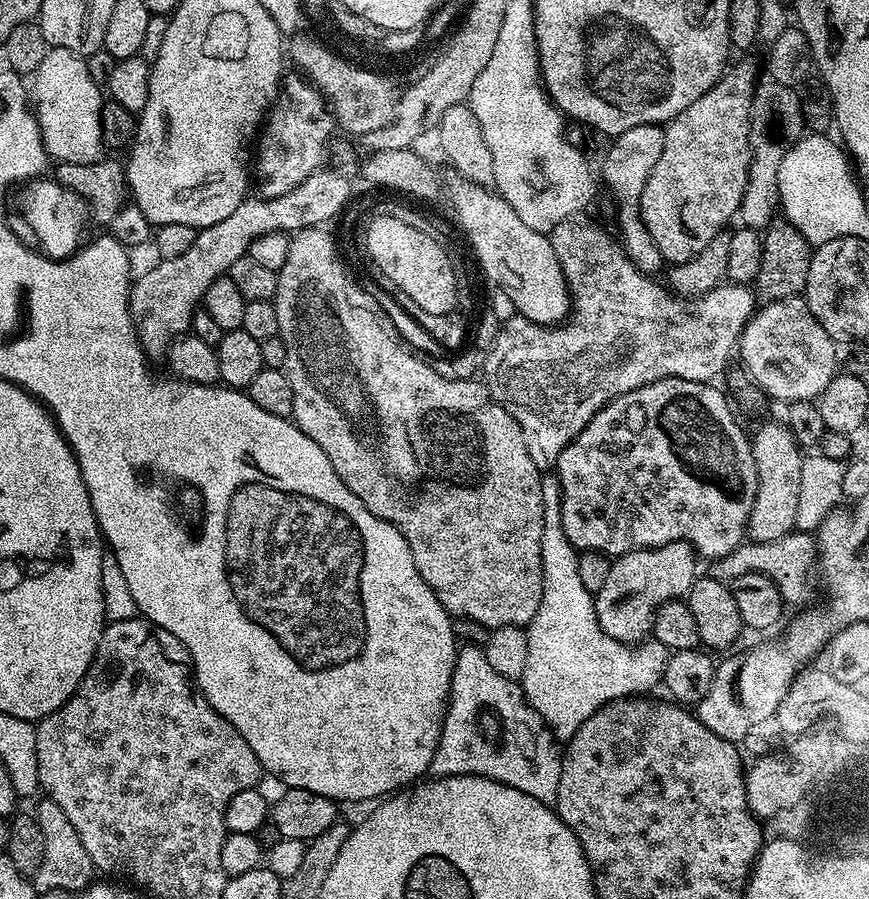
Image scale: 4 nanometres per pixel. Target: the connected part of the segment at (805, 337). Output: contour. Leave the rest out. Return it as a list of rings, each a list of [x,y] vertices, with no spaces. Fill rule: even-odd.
[[[803,295],[770,301],[757,307],[744,327],[738,345],[738,360],[744,363],[753,385],[765,397],[784,400],[785,405],[799,400],[815,401],[838,374],[837,341],[822,330],[818,318],[810,314]]]

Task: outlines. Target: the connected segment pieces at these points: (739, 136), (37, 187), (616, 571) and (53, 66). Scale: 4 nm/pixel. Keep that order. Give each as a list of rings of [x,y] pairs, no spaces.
[[[740,60],[735,64],[736,61],[702,98],[690,102],[682,114],[668,121],[664,128],[666,142],[662,145],[662,155],[642,190],[640,216],[646,230],[650,230],[650,238],[654,238],[654,246],[658,246],[665,261],[672,266],[697,256],[710,238],[729,227],[748,189],[748,171],[752,165],[752,103],[758,77],[754,61]]]
[[[37,178],[27,181],[17,191],[17,194],[17,211],[32,226],[41,251],[49,259],[65,260],[79,251],[84,228],[88,226],[89,206],[86,201],[53,178]]]
[[[684,540],[615,557],[602,590],[594,594],[596,617],[604,633],[623,644],[635,646],[641,643],[652,632],[656,613],[662,605],[687,597],[692,584],[698,579],[696,563],[698,557],[692,545]]]
[[[49,47],[42,62],[38,62],[36,71],[31,73],[30,100],[34,105],[36,119],[40,121],[44,148],[53,161],[92,164],[105,155],[100,111],[106,100],[101,85],[90,78],[85,57],[70,50]]]

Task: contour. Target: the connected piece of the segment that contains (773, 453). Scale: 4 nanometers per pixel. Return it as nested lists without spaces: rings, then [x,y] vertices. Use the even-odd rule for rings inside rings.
[[[768,420],[750,436],[752,453],[756,459],[756,469],[760,471],[758,494],[754,498],[754,506],[750,510],[748,530],[749,541],[774,542],[774,538],[787,536],[795,529],[799,492],[803,488],[803,462],[801,445],[797,444],[794,434],[787,423]]]

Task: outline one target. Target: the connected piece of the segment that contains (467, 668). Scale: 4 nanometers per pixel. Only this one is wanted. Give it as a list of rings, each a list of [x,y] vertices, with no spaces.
[[[463,645],[456,654],[443,730],[429,773],[433,777],[490,778],[552,804],[557,798],[562,760],[556,737],[530,706],[523,685],[497,672],[487,661],[483,647]]]

